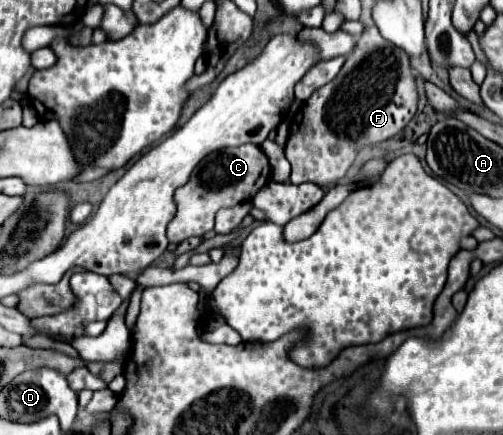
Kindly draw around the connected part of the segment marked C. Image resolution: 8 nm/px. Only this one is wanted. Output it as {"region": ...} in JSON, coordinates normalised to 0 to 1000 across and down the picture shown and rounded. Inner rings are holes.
{"region":[[[475,333],[451,338],[412,356],[380,398],[376,416],[348,439],[348,471],[352,490],[332,522],[336,559],[360,559],[384,540],[404,545],[408,536],[423,531],[427,494],[443,476],[467,476],[471,467],[499,462],[507,444],[531,425],[539,402],[535,366],[511,333]]]}

